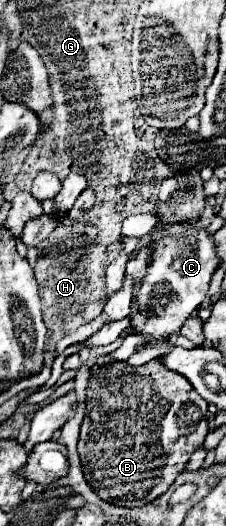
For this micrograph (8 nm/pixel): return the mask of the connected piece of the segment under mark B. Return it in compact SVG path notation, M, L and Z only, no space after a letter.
M158 359L142 365L142 367L128 367L126 363L110 363L106 367L98 367L96 363L92 365L92 377L90 377L90 387L88 387L88 399L86 399L86 417L84 417L84 423L82 423L82 431L80 431L80 441L78 441L78 455L80 455L80 461L82 461L82 469L84 469L84 475L86 475L86 481L90 483L90 487L94 487L98 481L94 479L102 479L104 485L102 487L96 487L96 489L102 489L102 499L108 501L108 503L114 503L118 507L144 507L148 503L152 503L154 499L162 497L168 487L174 483L174 479L184 471L186 463L190 461L190 455L202 447L204 439L208 435L208 403L194 391L194 387L190 387L190 383L166 369Z

